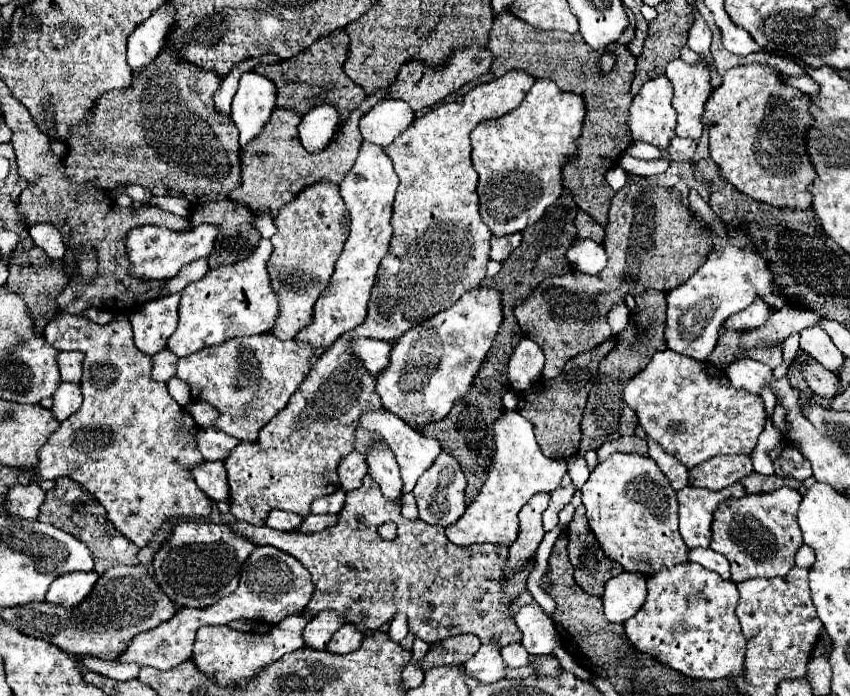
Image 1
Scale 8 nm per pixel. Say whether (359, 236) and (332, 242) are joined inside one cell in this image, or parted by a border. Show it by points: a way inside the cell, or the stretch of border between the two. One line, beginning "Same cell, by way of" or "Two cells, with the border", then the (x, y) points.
Two cells, with the border (320, 296), (332, 278), (336, 263), (344, 252), (344, 245), (348, 240), (350, 232), (351, 219), (349, 218), (346, 204), (340, 195), (339, 186)

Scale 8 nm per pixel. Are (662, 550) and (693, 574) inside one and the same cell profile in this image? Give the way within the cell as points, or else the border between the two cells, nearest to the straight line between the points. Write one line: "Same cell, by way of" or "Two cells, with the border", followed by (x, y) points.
Two cells, with the border (647, 578), (650, 578), (652, 575), (655, 575), (658, 571), (661, 571), (663, 568), (671, 569), (672, 567), (679, 565), (680, 563), (689, 562)

